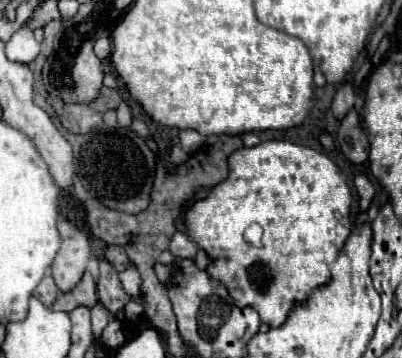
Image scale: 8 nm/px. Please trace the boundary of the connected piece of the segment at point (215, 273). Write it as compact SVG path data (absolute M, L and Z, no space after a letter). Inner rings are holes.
M274 140L262 142L252 148L240 148L228 158L230 178L212 188L208 198L196 202L186 214L188 236L208 252L212 264L208 274L220 280L236 306L254 308L262 322L270 328L278 328L286 322L290 310L296 304L304 304L310 292L322 284L330 282L330 262L334 262L352 230L350 222L350 188L338 170L338 166L318 150L308 146ZM250 224L260 224L264 228L262 248L250 246L244 240L244 230Z

